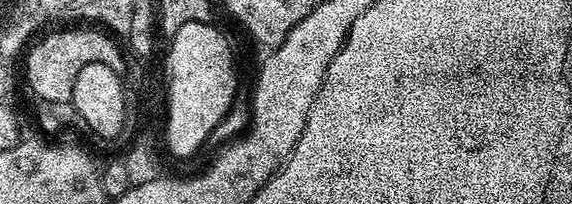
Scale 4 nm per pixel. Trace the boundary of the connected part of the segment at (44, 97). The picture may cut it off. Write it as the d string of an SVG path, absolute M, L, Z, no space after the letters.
M89 27L79 28L83 29L59 29L56 33L44 32L26 50L27 85L36 93L36 98L39 101L48 101L49 103L70 101L73 95L73 83L77 83L77 75L87 61L95 63L96 59L107 59L108 62L111 62L113 70L121 68L120 62L113 63L113 55L101 57L102 38L105 36L102 30Z

